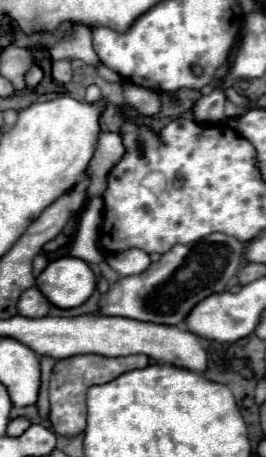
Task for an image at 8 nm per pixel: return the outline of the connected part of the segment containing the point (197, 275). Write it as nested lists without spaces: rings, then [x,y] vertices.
[[[211,233],[199,243],[175,245],[143,273],[121,277],[99,299],[99,315],[119,315],[139,321],[181,325],[191,307],[211,293],[225,291],[243,265],[243,243],[225,233]]]

